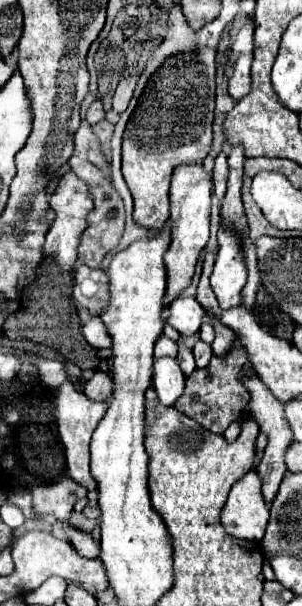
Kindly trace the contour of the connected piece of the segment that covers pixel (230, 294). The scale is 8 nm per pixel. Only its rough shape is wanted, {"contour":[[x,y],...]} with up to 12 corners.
{"contour":[[219,230],[211,286],[221,308],[241,304],[241,242]]}

